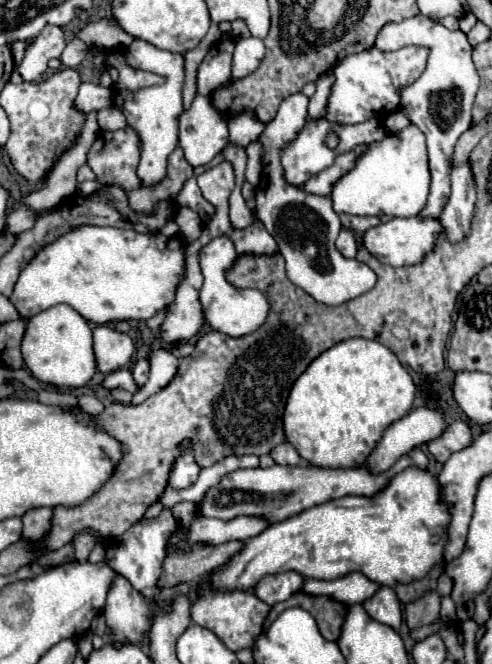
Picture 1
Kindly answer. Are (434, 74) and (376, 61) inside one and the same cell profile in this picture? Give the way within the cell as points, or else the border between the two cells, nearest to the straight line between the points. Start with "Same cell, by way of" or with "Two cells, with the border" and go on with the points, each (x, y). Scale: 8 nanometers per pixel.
Two cells, with the border (429, 53), (427, 64), (425, 65), (425, 70), (420, 74), (420, 76), (416, 78), (416, 80), (412, 82), (412, 84), (408, 84), (403, 87)

